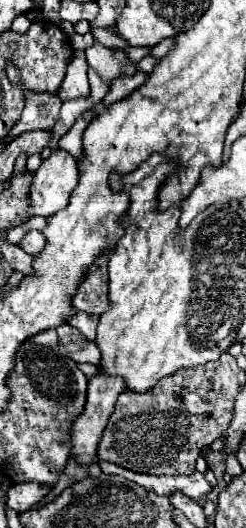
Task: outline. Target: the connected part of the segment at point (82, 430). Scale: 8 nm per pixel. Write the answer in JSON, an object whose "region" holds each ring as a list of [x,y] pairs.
{"region":[[[97,373],[89,381],[85,409],[83,409],[81,415],[75,417],[75,421],[71,425],[71,431],[69,431],[69,437],[71,437],[71,453],[69,455],[79,465],[87,465],[87,463],[93,463],[97,459],[97,445],[99,445],[101,433],[103,433],[103,429],[107,425],[107,419],[115,409],[115,401],[117,401],[117,397],[123,389],[125,389],[125,381],[121,381],[121,377],[109,377],[109,375]]]}

